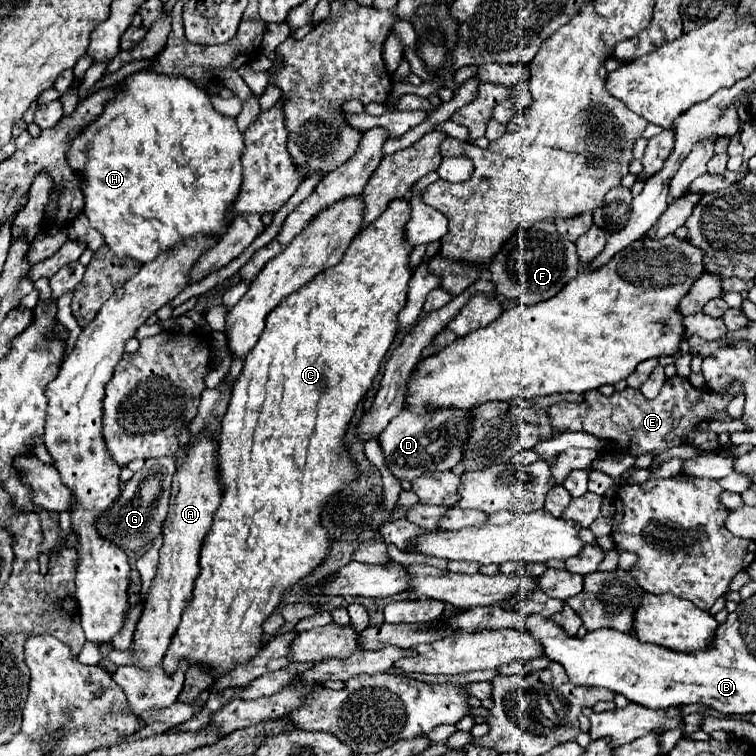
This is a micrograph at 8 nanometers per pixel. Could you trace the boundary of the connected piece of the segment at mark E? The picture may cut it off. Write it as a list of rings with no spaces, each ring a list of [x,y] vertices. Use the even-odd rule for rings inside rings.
[[[675,375],[672,379],[666,379],[664,389],[652,401],[648,401],[638,389],[628,389],[628,387],[624,391],[614,391],[610,397],[604,397],[598,391],[588,391],[582,395],[584,401],[580,403],[562,401],[552,405],[548,413],[556,429],[586,431],[608,441],[614,441],[614,437],[622,437],[626,443],[618,443],[618,447],[632,455],[642,455],[642,453],[658,455],[660,451],[678,445],[678,443],[668,443],[678,435],[678,431],[680,431],[680,443],[682,439],[686,439],[690,445],[712,451],[720,447],[716,433],[694,431],[694,425],[716,419],[716,415],[724,413],[728,401],[738,393],[742,393],[740,385],[732,385],[730,395],[720,395],[716,391],[698,391],[690,385],[688,379]]]

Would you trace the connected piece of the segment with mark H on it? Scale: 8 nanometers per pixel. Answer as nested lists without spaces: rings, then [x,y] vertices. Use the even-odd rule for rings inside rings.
[[[138,71],[130,77],[126,77],[122,91],[118,93],[116,101],[110,101],[104,107],[104,113],[92,121],[82,133],[80,137],[76,137],[76,141],[72,141],[70,145],[70,165],[72,169],[80,171],[86,177],[84,183],[84,213],[90,219],[90,225],[100,231],[106,239],[106,245],[118,255],[118,257],[130,257],[136,259],[140,263],[148,263],[154,257],[158,257],[162,251],[174,249],[176,245],[180,245],[186,239],[192,239],[196,235],[206,235],[206,237],[220,237],[226,233],[230,219],[234,217],[234,203],[236,197],[240,193],[240,183],[242,183],[242,167],[240,167],[240,157],[244,153],[244,137],[238,131],[234,119],[230,117],[222,117],[218,111],[214,111],[210,97],[204,89],[196,89],[196,85],[192,85],[192,81],[188,81],[186,77],[156,77],[154,73],[148,71]]]

